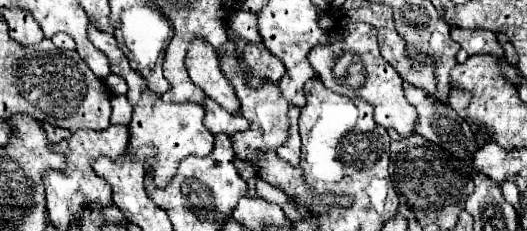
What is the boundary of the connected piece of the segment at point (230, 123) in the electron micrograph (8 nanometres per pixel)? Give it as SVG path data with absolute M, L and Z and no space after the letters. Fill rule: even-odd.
M210 97L204 99L204 109L206 109L204 125L210 133L226 133L228 137L232 137L236 131L244 131L248 127L248 121L242 115L230 115Z

